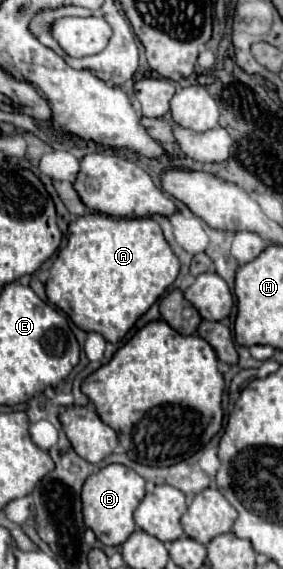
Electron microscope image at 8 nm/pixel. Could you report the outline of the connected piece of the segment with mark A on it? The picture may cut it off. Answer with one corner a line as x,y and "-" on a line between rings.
87,213
69,223
67,245
57,253
47,281
47,299
65,311
83,331
101,333
107,341
119,343
135,321
163,295
177,279
179,259
163,237
161,227
151,217
109,217
103,213

